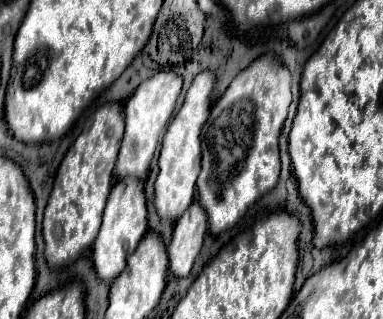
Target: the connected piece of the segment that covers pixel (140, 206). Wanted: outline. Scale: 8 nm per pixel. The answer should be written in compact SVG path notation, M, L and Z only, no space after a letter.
M118 181L108 197L104 219L100 233L94 243L92 261L94 271L100 281L114 281L118 273L126 267L126 259L134 253L140 239L146 235L146 195L144 195L144 181Z

